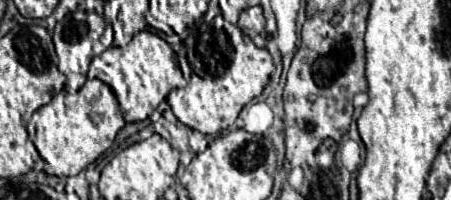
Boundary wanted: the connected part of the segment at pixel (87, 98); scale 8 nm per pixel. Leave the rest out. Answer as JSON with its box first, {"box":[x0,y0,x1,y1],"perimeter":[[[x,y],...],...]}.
{"box":[33,79,125,177],"perimeter":[[[89,79],[79,91],[61,91],[33,115],[37,135],[33,139],[39,155],[45,161],[45,173],[57,177],[69,177],[91,165],[105,149],[115,141],[117,131],[125,125],[117,97],[99,79]]]}

